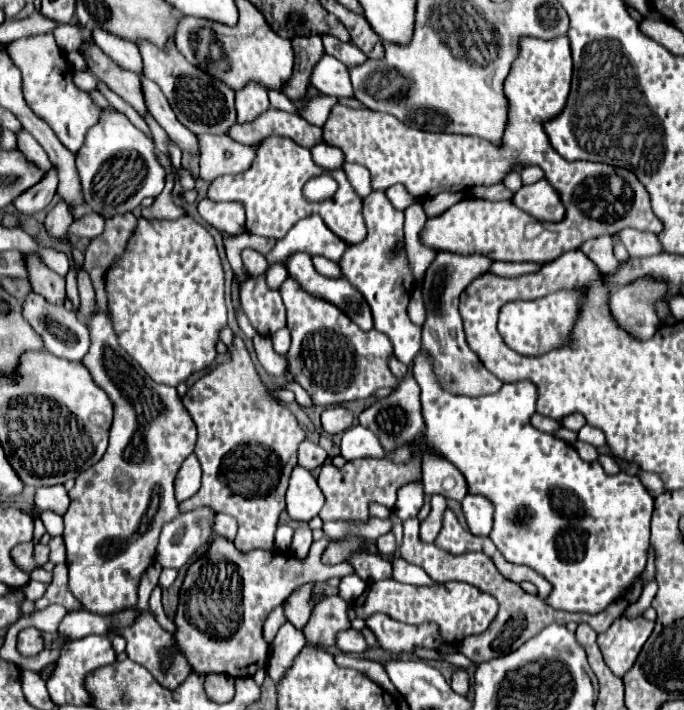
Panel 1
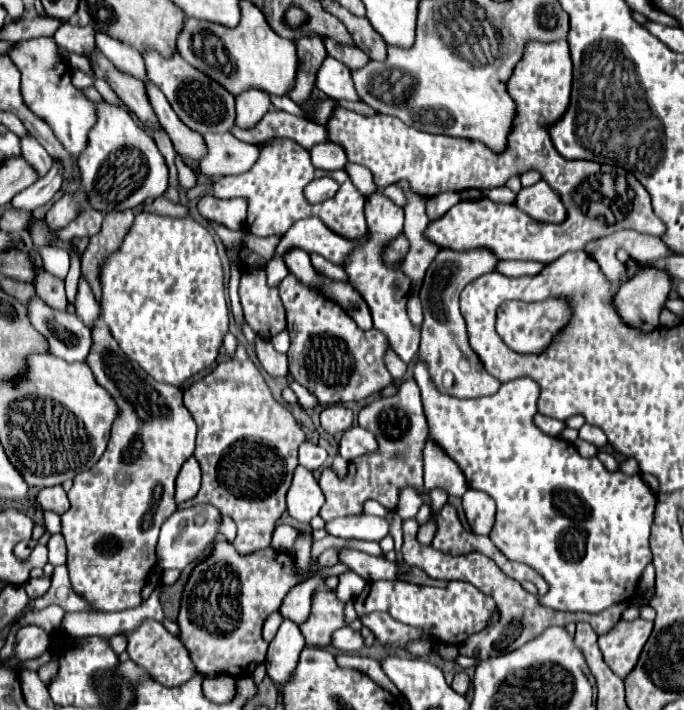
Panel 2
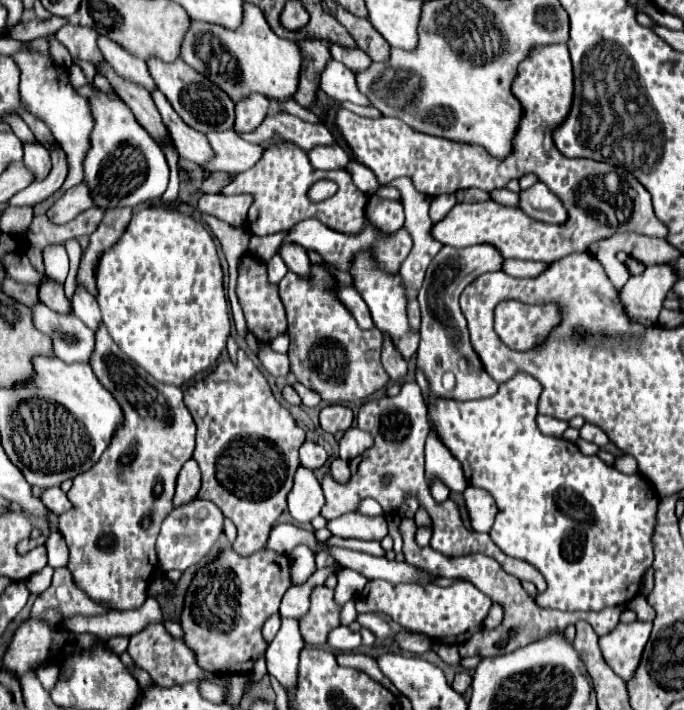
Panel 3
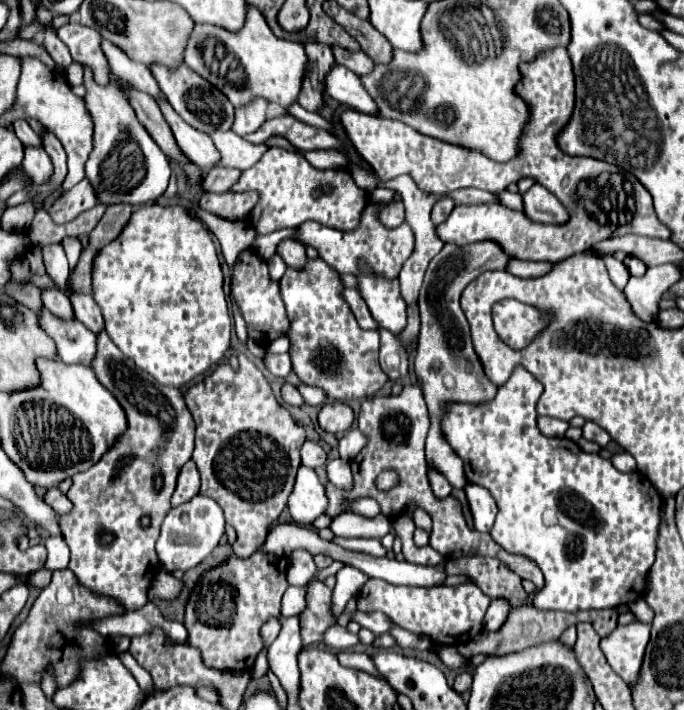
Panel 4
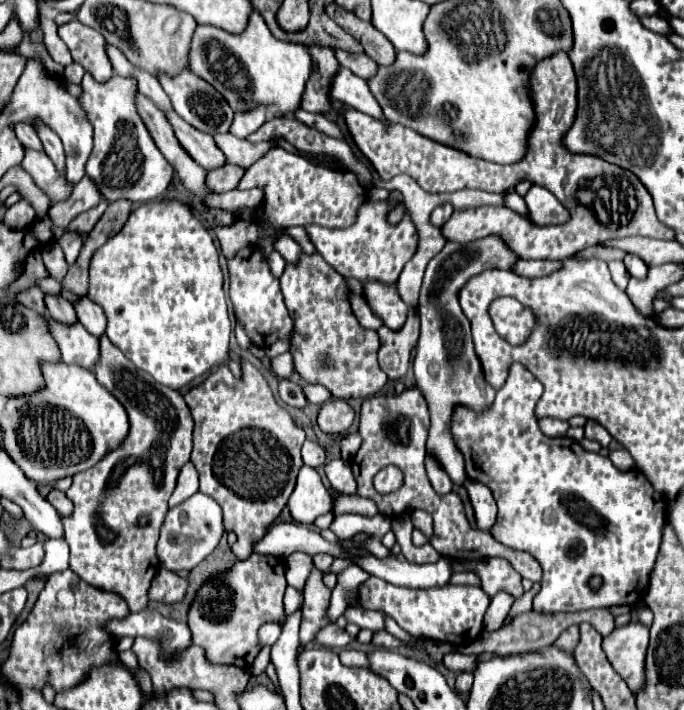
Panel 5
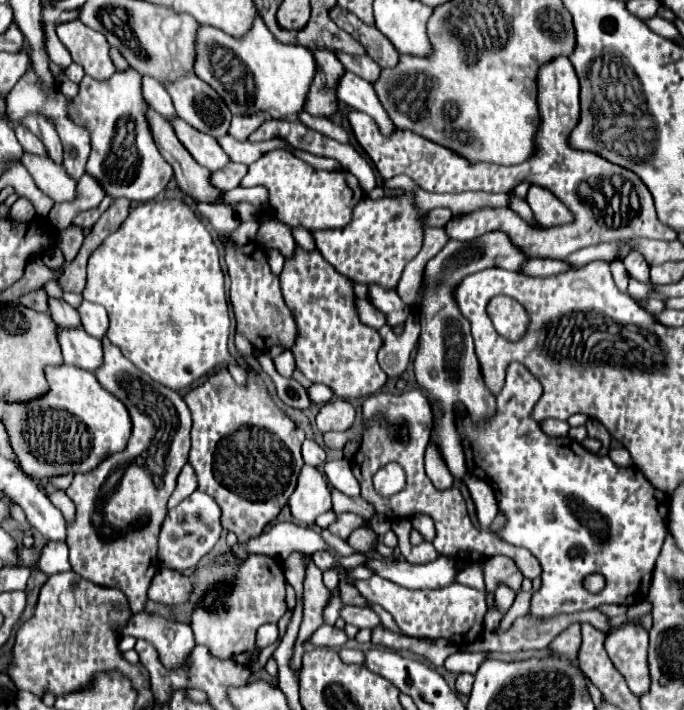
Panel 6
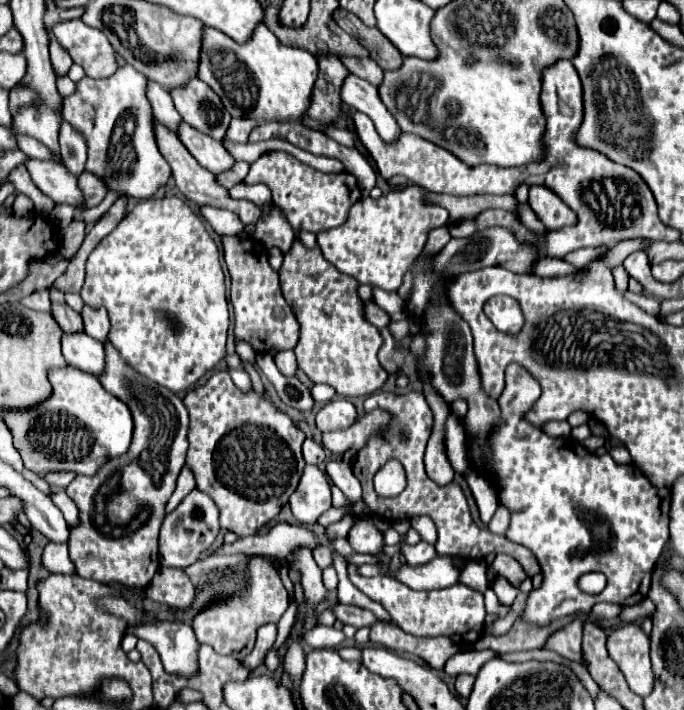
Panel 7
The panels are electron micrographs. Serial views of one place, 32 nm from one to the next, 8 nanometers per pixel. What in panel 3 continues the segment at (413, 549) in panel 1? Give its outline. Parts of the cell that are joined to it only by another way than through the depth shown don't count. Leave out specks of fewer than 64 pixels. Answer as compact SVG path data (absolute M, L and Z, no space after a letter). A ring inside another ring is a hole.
M404 518L400 522L400 532L402 532L402 538L404 538L404 558L408 564L414 564L416 568L424 568L426 572L434 574L434 576L442 576L442 578L458 578L458 580L468 580L472 582L480 592L484 592L486 596L490 596L496 604L500 604L504 608L504 618L500 622L500 626L492 628L492 630L480 630L476 636L472 636L468 642L464 642L460 646L460 654L462 656L480 656L480 658L488 658L488 656L502 656L502 654L508 654L508 652L514 652L518 648L522 648L524 644L530 644L532 640L538 640L540 636L544 636L546 632L550 632L550 628L558 628L558 630L564 630L568 624L576 624L578 620L586 620L592 624L592 628L596 630L598 636L602 634L608 634L622 610L626 606L612 606L612 608L606 608L606 610L600 610L600 612L560 612L560 610L548 610L548 608L540 608L534 600L534 596L530 596L522 586L520 586L520 580L516 580L514 576L506 574L498 562L494 558L488 558L484 554L468 554L468 556L458 556L458 558L450 558L450 556L444 556L440 552L436 552L434 548L430 546L424 546L420 548L414 540L414 534L416 534L416 524L412 518Z

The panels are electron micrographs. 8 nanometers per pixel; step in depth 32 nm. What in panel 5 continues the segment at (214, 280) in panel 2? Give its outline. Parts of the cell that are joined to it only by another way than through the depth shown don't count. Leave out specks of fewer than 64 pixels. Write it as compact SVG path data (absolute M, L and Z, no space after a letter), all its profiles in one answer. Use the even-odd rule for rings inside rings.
M154 200L154 204L148 202L148 204L142 204L136 210L132 210L132 214L130 214L128 222L124 224L124 228L120 230L120 234L112 236L100 250L96 250L96 254L92 256L92 262L90 262L90 292L88 292L88 296L104 308L104 314L108 316L106 336L112 340L112 344L116 344L140 370L152 374L152 378L156 382L180 390L188 382L192 382L196 376L202 376L204 372L208 372L214 364L224 364L228 360L232 326L230 326L227 295L224 292L223 284L224 276L220 270L220 264L218 264L218 250L216 250L214 240L212 240L210 232L206 230L206 226L200 220L196 220L192 210L178 200L170 200L170 202Z

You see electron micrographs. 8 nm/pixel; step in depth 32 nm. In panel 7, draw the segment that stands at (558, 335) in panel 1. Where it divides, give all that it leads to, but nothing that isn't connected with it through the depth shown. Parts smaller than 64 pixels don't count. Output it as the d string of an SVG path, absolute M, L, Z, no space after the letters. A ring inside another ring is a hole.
M492 296L486 302L484 312L492 320L492 324L504 334L516 336L524 326L524 314L520 310L520 304L510 296Z

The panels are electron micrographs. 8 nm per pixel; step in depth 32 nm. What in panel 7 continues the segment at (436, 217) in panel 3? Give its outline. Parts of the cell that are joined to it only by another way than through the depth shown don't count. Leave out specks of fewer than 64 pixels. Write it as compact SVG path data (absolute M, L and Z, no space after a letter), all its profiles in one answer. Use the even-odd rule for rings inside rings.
M406 186L380 196L378 200L364 196L352 206L348 222L340 228L316 234L324 258L342 274L356 278L360 284L370 284L396 292L402 284L404 272L424 250L426 236L432 228L448 224L448 210L442 206L428 206L422 202L420 186Z

